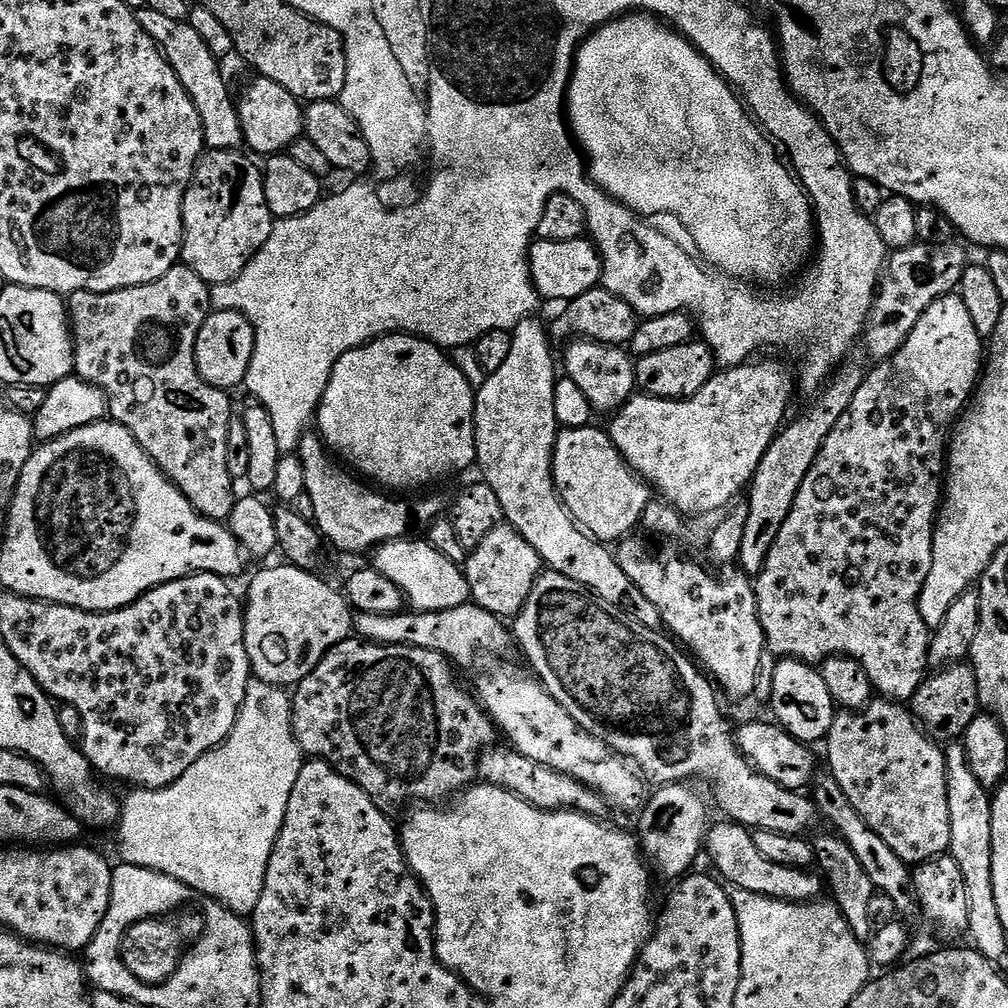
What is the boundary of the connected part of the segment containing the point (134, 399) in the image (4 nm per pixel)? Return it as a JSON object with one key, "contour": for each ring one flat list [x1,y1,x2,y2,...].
{"contour":[[177,263,175,268,171,268,162,278,158,278,149,284,134,286,133,288,123,288,113,292,74,292,67,297,66,307,70,317,70,327,72,329,72,346,74,349,74,372,81,380,90,382,95,388,104,391,104,396,108,400,107,415,115,423,122,425,142,446,142,450,152,461,160,468,161,474,176,487,184,497,192,503,193,506,206,518,227,521,232,513,232,507,235,506,238,499,237,493,232,493,234,481,230,470,226,466,226,450,228,449,228,424,234,418,234,408,232,412,232,400,227,391,223,388,211,388,204,381,202,374,198,374,198,366,194,358,194,350,198,342,198,330,202,330,202,322,206,322,208,313,213,311,212,307,212,289,194,270,190,270,187,264]]}

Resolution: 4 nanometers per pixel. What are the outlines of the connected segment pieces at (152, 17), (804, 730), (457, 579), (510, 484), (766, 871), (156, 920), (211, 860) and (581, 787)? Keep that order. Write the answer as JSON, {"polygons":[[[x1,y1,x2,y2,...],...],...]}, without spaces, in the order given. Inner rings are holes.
{"polygons":[[[141,8,136,12,138,22,146,34,159,48,160,53,168,59,168,64,178,74,178,82,190,94,194,102,194,110,198,110,198,118,202,118,202,130,204,131,204,143,212,150,240,150,245,147,242,134,242,122,236,113,237,101,228,93,228,84,220,73,221,61,202,42,194,26,190,26,187,20,175,20,158,14,153,8]],[[781,659,774,670,774,686,770,707,775,723,785,728,795,740,803,744,815,745,815,740,823,741,827,737,830,726,838,711,830,698,830,690,826,690,826,682,822,674,813,665,803,660]],[[427,539,392,540,375,549,374,567,381,572,394,586,398,586,405,601,417,612,437,612,438,610,454,610,454,606,462,606,471,601,470,586,464,577,461,565,450,562,450,558,438,554,434,546,430,546]],[[529,318,518,322,516,328,511,329,512,345,506,362,500,369,494,370,485,380,484,385,475,389,476,393,476,463,480,468,483,483,494,490,498,503,502,505,502,514,506,523,534,550,538,550,541,565,547,566,551,571,562,574,583,588,590,588,597,596,601,596,610,606,618,606,630,618,634,618,642,626,659,629,662,621,654,602,638,590,626,578,626,570,618,566,613,549,607,543,601,542,594,536,589,536,579,524,573,520,568,507,560,500,560,492,552,477,552,455,558,435,558,425,554,418,554,386,558,379,558,360,552,357,552,344,549,329,540,318]],[[735,822,723,823,713,823,709,827,706,852,707,855,708,852,712,855,712,864,717,868,715,871,731,887,741,888,750,894,762,894,766,898,785,900,791,904,811,904,821,899,822,880,815,871,791,868,790,866,778,866,774,862,762,858,758,846,754,846,754,838,749,829]],[[183,909,177,916,152,917,136,923,123,938,121,960,139,981,148,985,164,984,177,970,186,949,199,940,204,932,204,915,201,911]],[[251,679,248,682,246,698,240,707,238,718,234,722,234,730,225,738,224,742,214,750,210,750,178,782,174,782,165,788,153,788,151,790,132,790,128,797,123,797,120,805,120,818,118,829,120,828,120,857,126,864,142,866,155,872,166,874,178,882,182,882,187,888,191,888,193,893,200,892,209,901,220,904,222,907,233,912,235,916,251,917,254,909,258,906,258,898,262,898,262,890,266,882,266,870,270,862,270,854,276,845,278,834,282,830,282,822,286,818,286,806,290,802,290,790,294,790,294,782,298,782,300,768,306,762,306,757,300,751,300,743,296,740,296,735,292,729,292,698,291,695,279,684,267,684,258,679]],[[500,747,485,748,477,759,476,775,483,783,493,784,496,788,501,788,522,798,530,806,547,812,573,810,593,818,600,818,603,817,602,814,605,810,608,810,604,797,585,786,584,783,580,783,558,770,550,770,550,766,542,766,542,762,534,762,534,758,526,758,511,747]]]}

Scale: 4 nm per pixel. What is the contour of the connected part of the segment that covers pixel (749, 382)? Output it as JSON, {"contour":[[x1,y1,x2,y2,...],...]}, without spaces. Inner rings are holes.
{"contour":[[757,359,755,362,749,362,747,364,739,364,737,368,725,368,717,371,710,378,710,382,706,382,706,386,702,386,702,390,698,390,698,394,694,394,685,400,667,400,666,398,654,398,653,396,643,394,633,394,611,417,612,425,607,425,607,434,612,439,612,445,620,451,622,459,628,463,633,472,641,480,651,485,655,491,657,488,660,491,657,493,663,499,667,500,672,507,677,508,681,517,708,516,711,512,717,512,716,514,723,513,737,499,735,496,740,491,741,495,751,485,754,474,758,470,758,462,762,462,766,450,772,445,777,432,780,431,782,425,785,423,786,417,784,415,787,414,788,403,792,400,792,388,794,392,793,369,791,372,780,360,759,360]]}

